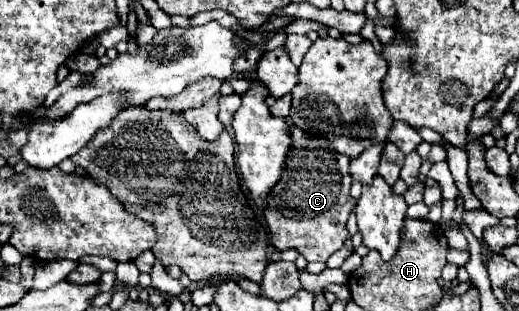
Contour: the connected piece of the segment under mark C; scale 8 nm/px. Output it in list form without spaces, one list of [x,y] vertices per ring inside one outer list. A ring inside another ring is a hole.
[[[290,125],[290,131],[292,131],[292,147],[288,151],[280,181],[268,193],[264,217],[268,221],[272,245],[276,249],[298,249],[306,257],[306,261],[326,261],[334,251],[342,249],[348,237],[346,221],[356,205],[356,201],[350,195],[350,181],[352,181],[348,173],[350,159],[346,155],[340,155],[326,137],[308,135],[306,131],[300,131],[300,127],[296,125]]]

